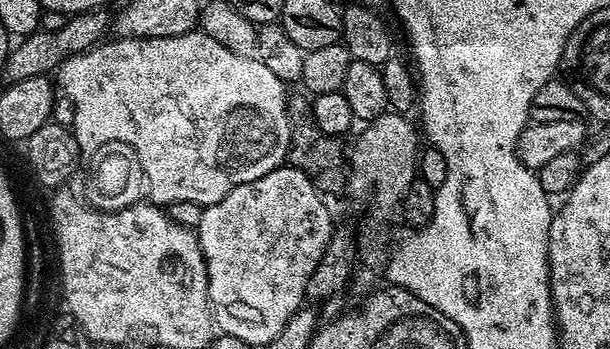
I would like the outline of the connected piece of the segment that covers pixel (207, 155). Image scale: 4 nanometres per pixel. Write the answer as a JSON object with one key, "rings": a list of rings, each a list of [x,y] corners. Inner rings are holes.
{"rings":[[[200,30],[167,38],[135,38],[134,40],[113,38],[113,41],[111,40],[98,44],[96,48],[90,48],[88,52],[80,52],[77,56],[67,57],[61,67],[56,69],[55,76],[59,81],[60,91],[69,96],[74,104],[75,120],[71,131],[82,153],[91,154],[107,142],[130,144],[135,150],[135,154],[139,154],[139,162],[143,162],[147,196],[152,203],[158,206],[168,206],[175,202],[199,202],[203,206],[214,204],[227,198],[227,194],[231,194],[231,190],[235,190],[235,186],[255,182],[255,178],[263,178],[263,174],[280,168],[286,163],[289,154],[287,85],[279,78],[275,78],[275,74],[271,74],[271,70],[267,70],[267,66],[263,66],[261,60],[253,56],[235,54],[231,50],[227,50],[227,46],[219,46],[219,42],[215,42],[215,38],[211,38],[206,32]]]}

